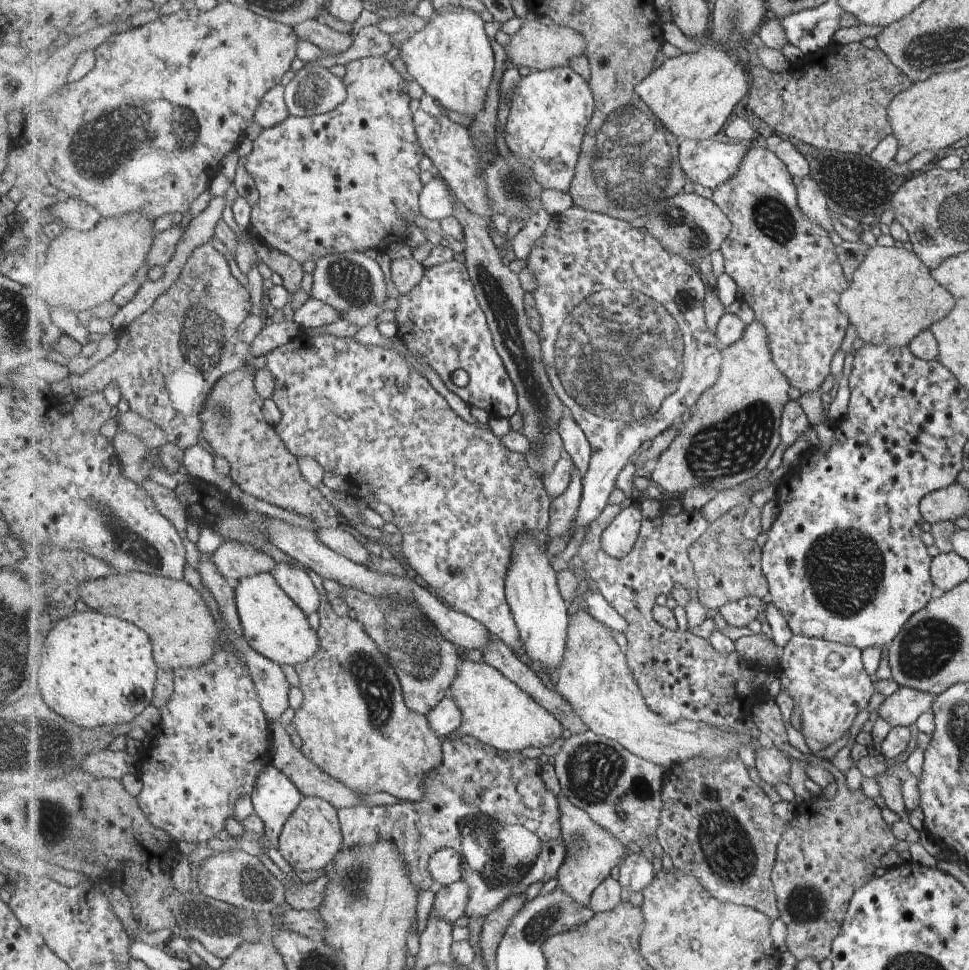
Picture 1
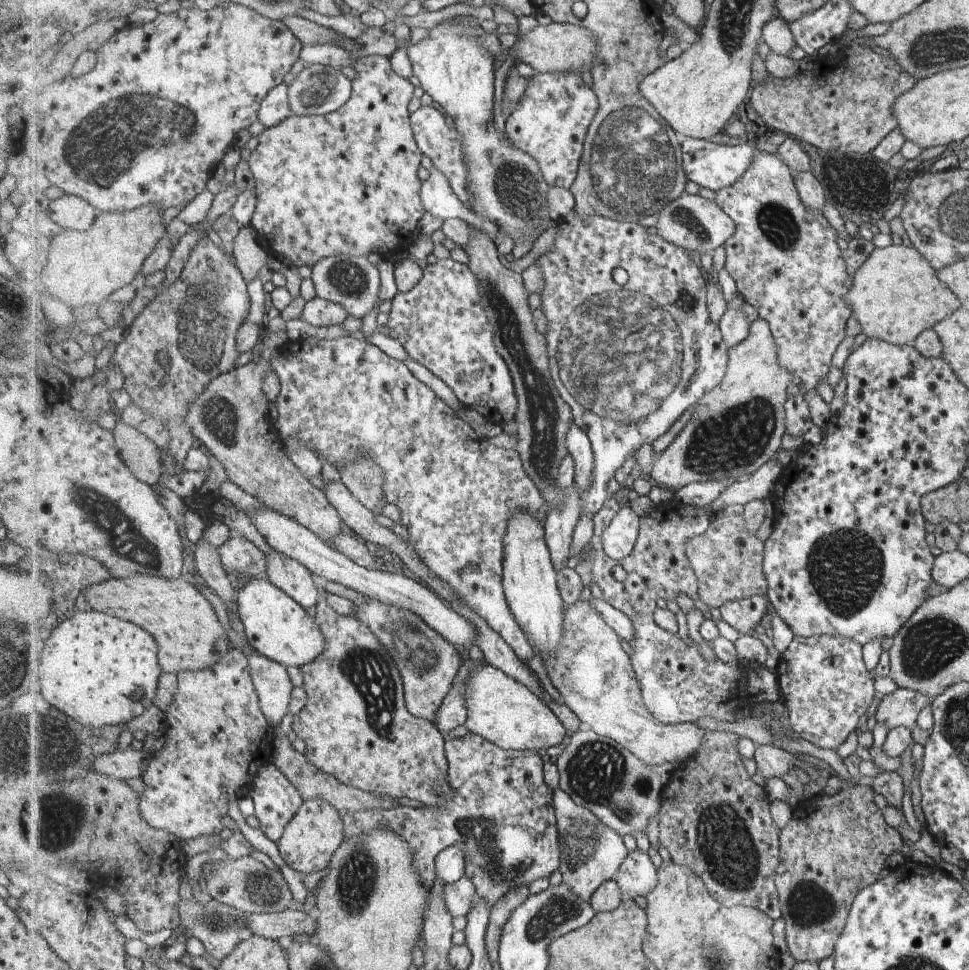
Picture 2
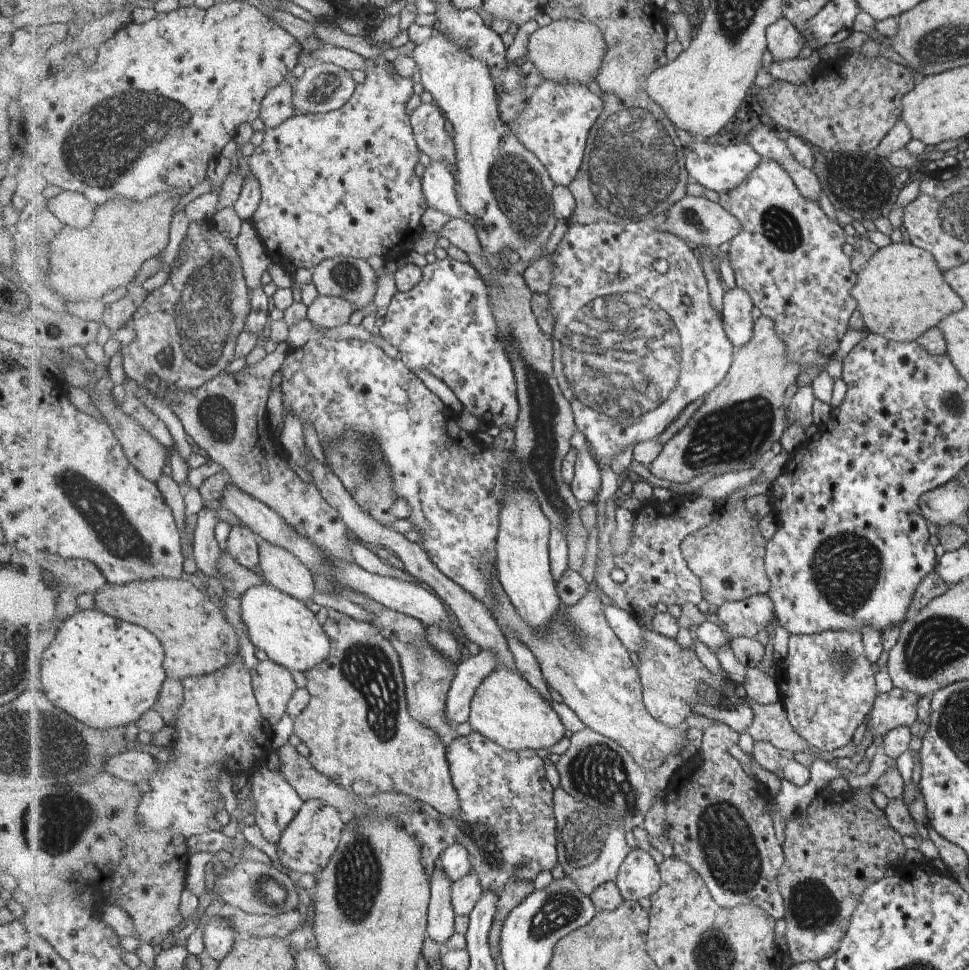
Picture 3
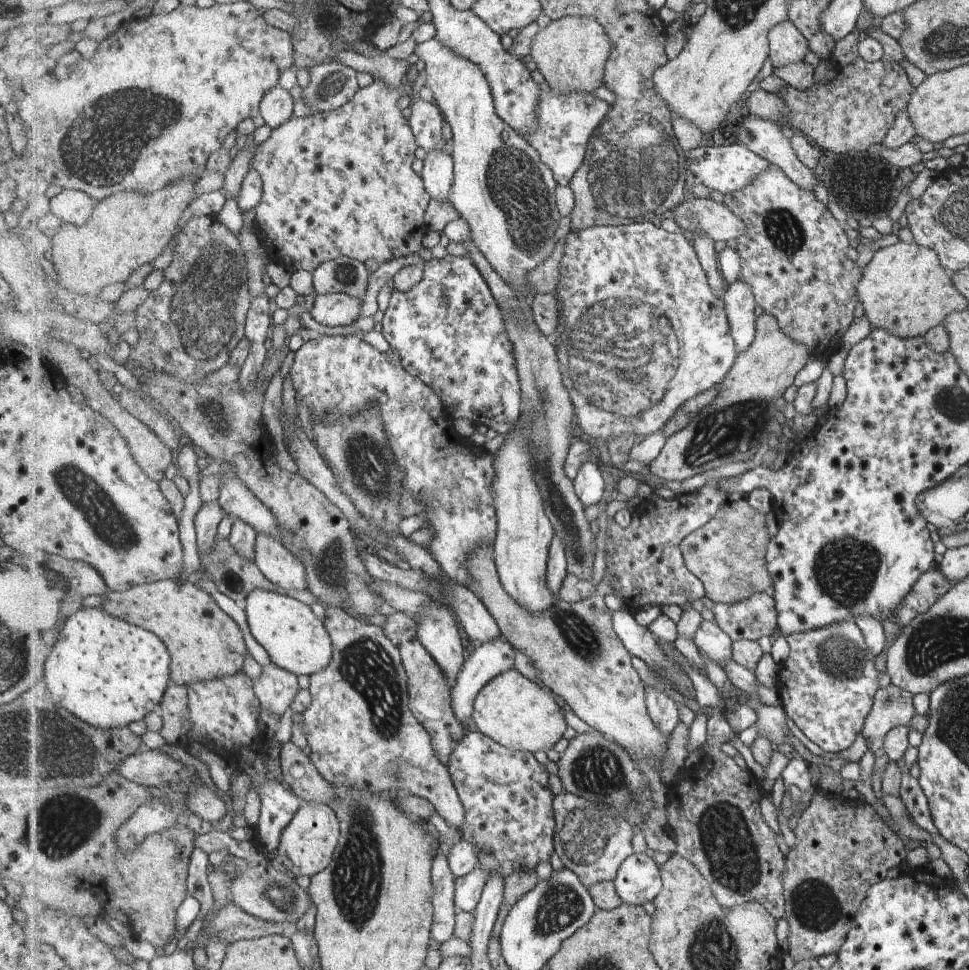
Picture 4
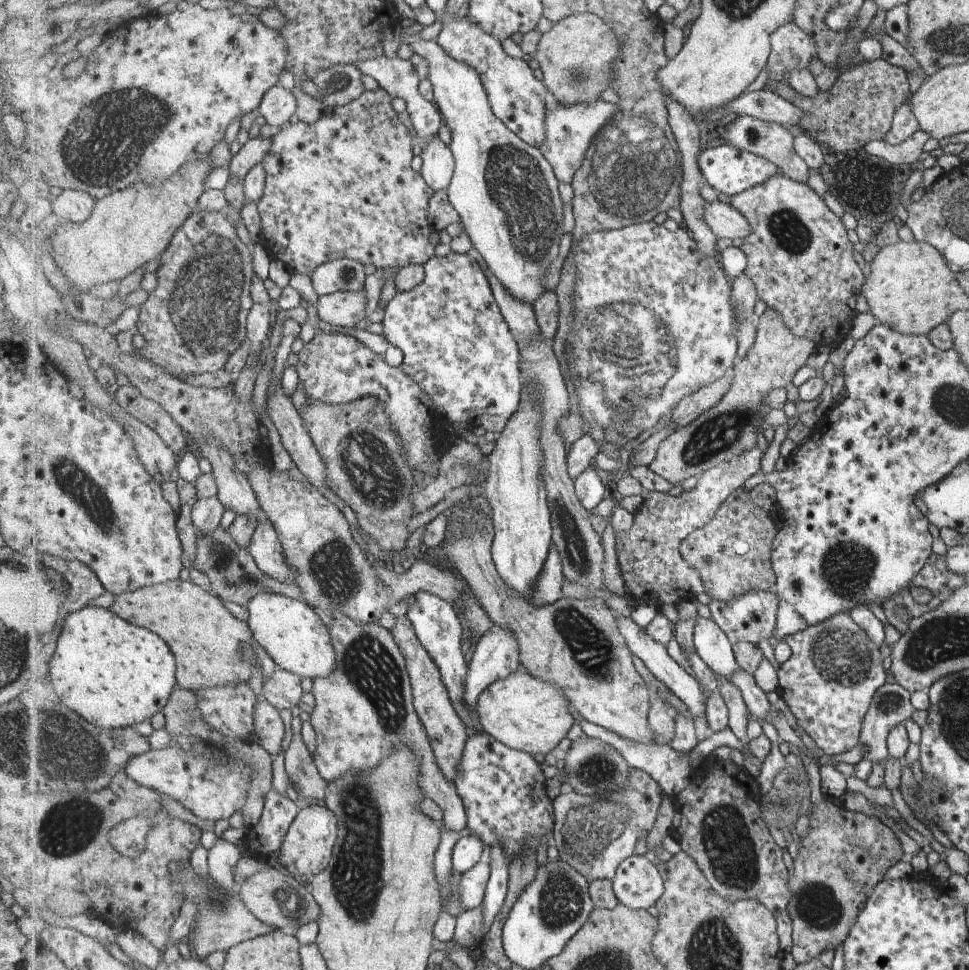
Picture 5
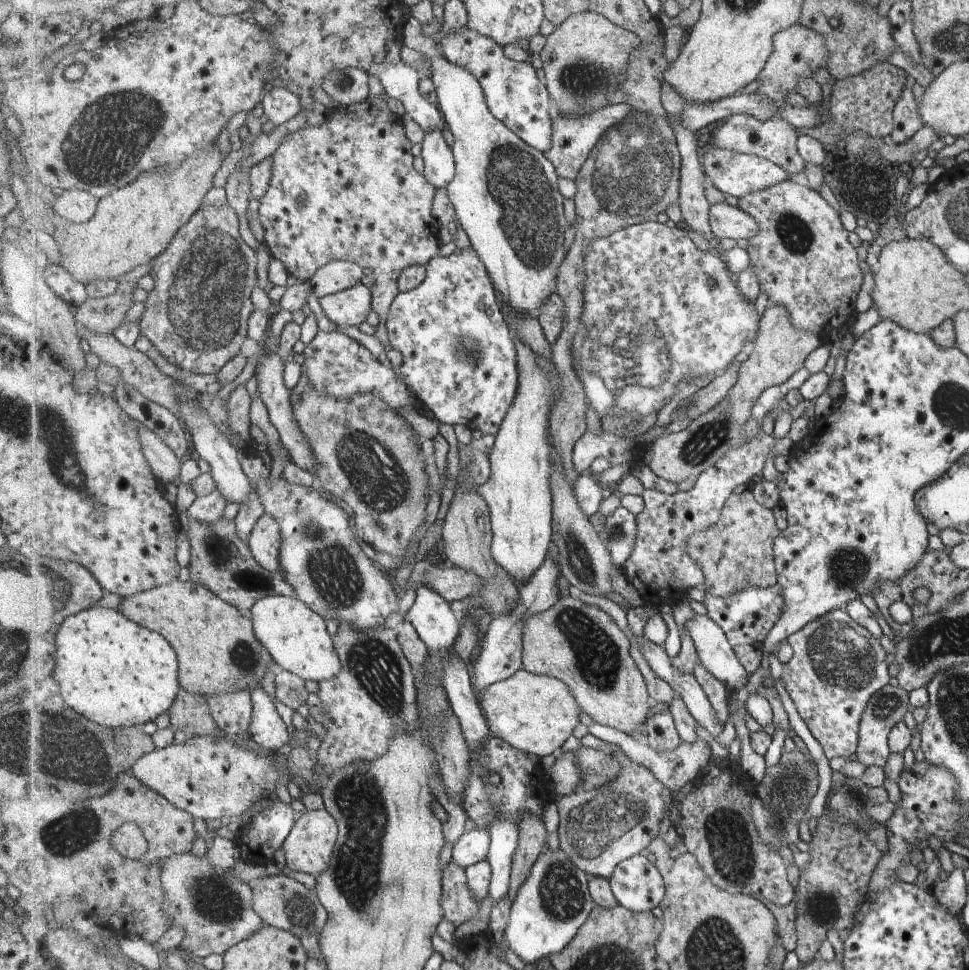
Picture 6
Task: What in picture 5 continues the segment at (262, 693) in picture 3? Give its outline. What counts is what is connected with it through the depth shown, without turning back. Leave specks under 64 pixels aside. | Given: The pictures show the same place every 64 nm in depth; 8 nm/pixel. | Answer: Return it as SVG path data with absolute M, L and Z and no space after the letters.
M275 667L263 685L263 696L277 710L295 708L303 696L302 677L284 668Z

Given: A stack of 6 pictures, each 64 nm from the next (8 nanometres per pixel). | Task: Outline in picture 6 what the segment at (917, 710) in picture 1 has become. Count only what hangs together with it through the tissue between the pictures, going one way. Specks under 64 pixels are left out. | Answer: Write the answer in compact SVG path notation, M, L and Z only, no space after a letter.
M885 685L873 694L873 698L868 707L865 708L860 722L860 740L856 752L857 761L865 764L865 766L877 764L881 768L884 767L888 756L891 754L891 750L888 748L889 731L897 722L902 720L903 714L908 709L911 710L909 704L908 692L905 692L899 685Z

